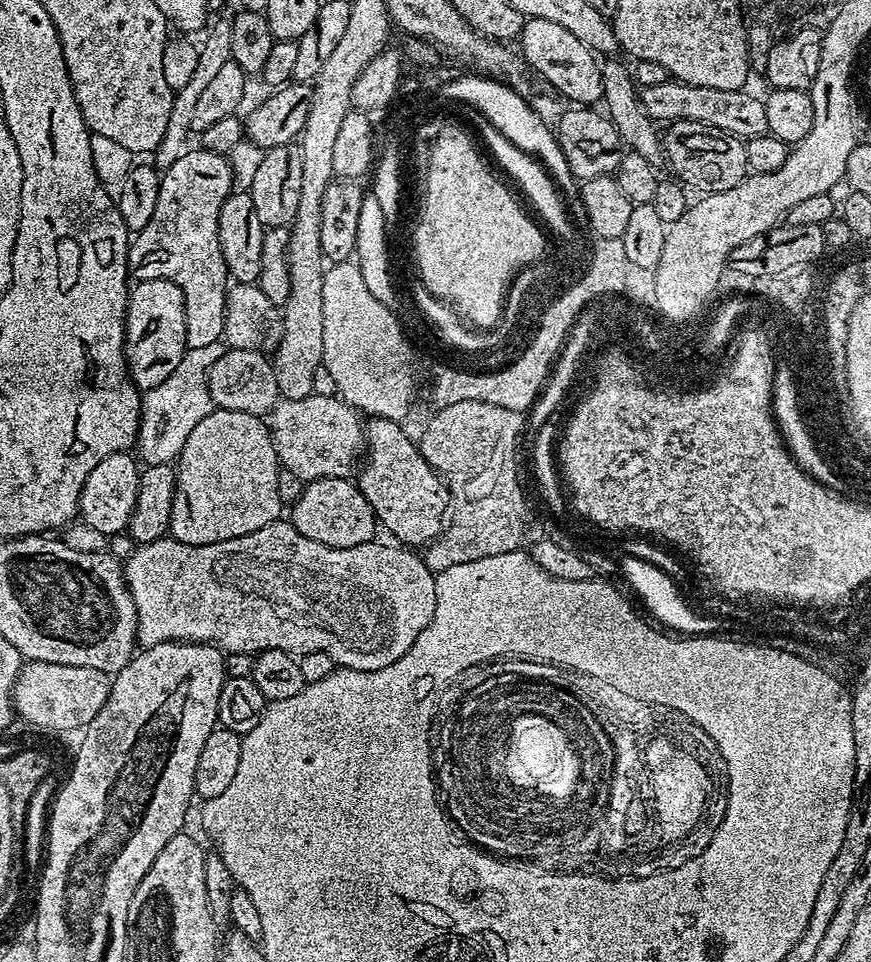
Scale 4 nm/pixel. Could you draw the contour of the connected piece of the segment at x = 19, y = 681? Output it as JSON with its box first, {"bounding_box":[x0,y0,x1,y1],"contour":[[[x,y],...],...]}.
{"bounding_box":[12,660,109,734],"contour":[[[30,660],[21,667],[12,687],[12,703],[15,715],[29,720],[33,729],[39,730],[41,726],[48,725],[54,734],[72,732],[75,728],[87,728],[98,710],[102,710],[109,687],[109,673],[90,670],[90,666],[62,666]]]}

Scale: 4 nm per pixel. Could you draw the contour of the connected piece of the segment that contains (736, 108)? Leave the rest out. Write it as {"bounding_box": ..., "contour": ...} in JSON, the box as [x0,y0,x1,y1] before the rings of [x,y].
{"bounding_box":[638,78,768,138],"contour":[[[670,78],[666,82],[658,82],[658,86],[640,88],[638,97],[653,122],[705,124],[707,128],[717,128],[741,138],[762,136],[768,132],[763,99],[759,95],[751,96],[748,90],[710,90],[710,86],[690,86]]]}

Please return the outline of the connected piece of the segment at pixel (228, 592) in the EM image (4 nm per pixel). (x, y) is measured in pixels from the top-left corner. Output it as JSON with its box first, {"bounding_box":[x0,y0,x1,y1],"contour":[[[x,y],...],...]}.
{"bounding_box":[123,520,436,672],"contour":[[[275,520],[270,526],[262,526],[262,530],[254,530],[254,534],[242,534],[238,538],[230,538],[226,542],[210,542],[202,546],[183,544],[171,538],[155,540],[149,544],[136,544],[128,558],[123,561],[124,581],[128,584],[134,600],[136,611],[136,639],[141,645],[161,644],[167,640],[179,640],[190,644],[211,644],[221,653],[247,652],[255,654],[270,650],[289,652],[297,658],[306,654],[321,652],[330,654],[330,658],[341,668],[353,668],[363,672],[382,670],[382,666],[390,666],[406,654],[406,650],[414,646],[414,638],[426,628],[430,618],[434,616],[436,605],[436,577],[426,566],[423,555],[416,556],[411,547],[397,546],[395,543],[376,544],[369,542],[350,546],[349,548],[328,548],[314,538],[306,538],[298,534],[298,530],[290,522]]]}

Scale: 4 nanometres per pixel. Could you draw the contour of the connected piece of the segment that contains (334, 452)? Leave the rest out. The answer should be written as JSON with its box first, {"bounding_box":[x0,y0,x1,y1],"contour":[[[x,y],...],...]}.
{"bounding_box":[267,395,366,482],"contour":[[[311,395],[298,398],[297,401],[277,400],[267,421],[268,431],[272,433],[272,442],[280,467],[298,474],[305,482],[318,478],[347,477],[356,455],[361,455],[366,432],[362,420],[355,408],[335,396]]]}

